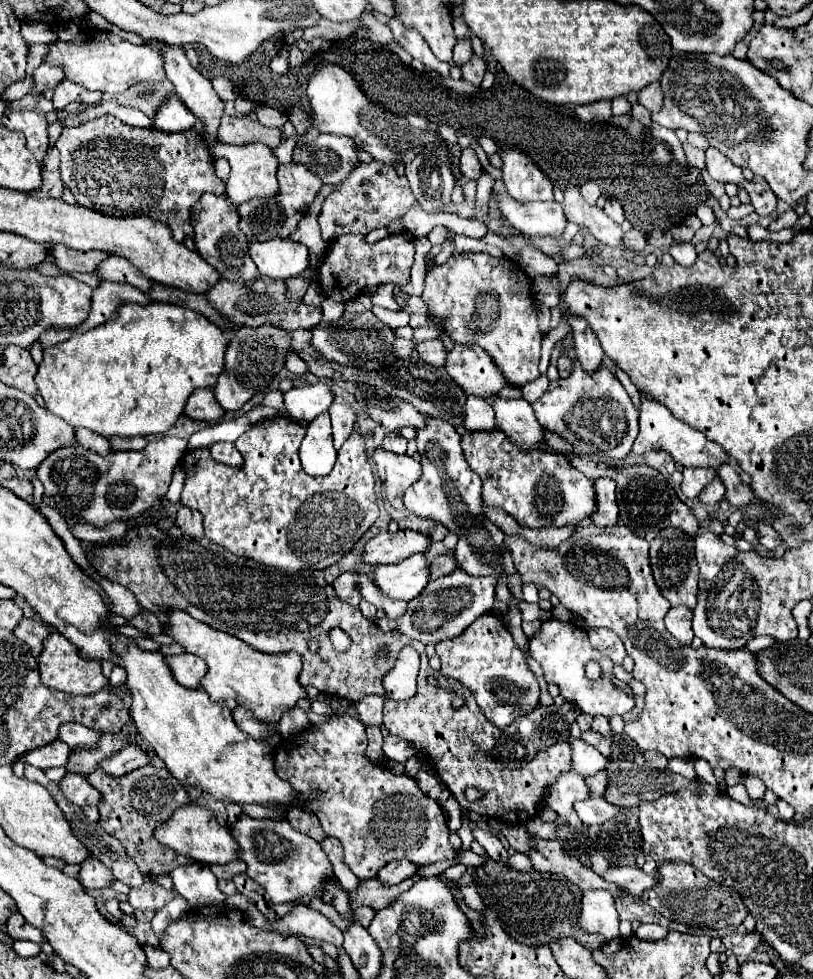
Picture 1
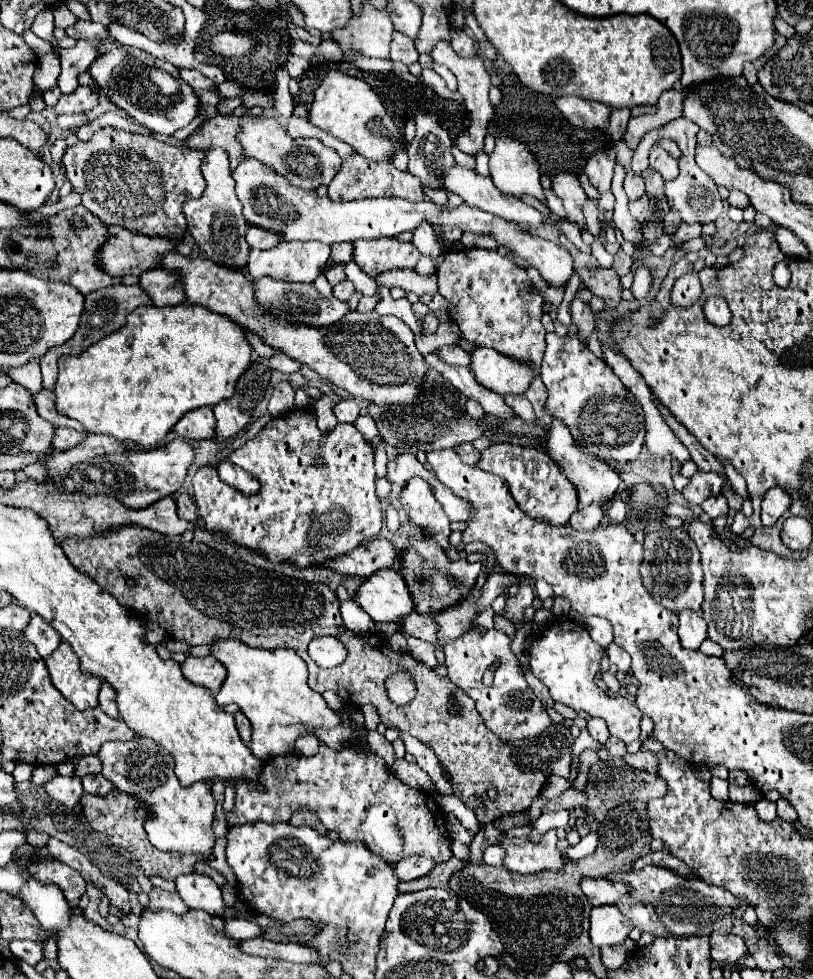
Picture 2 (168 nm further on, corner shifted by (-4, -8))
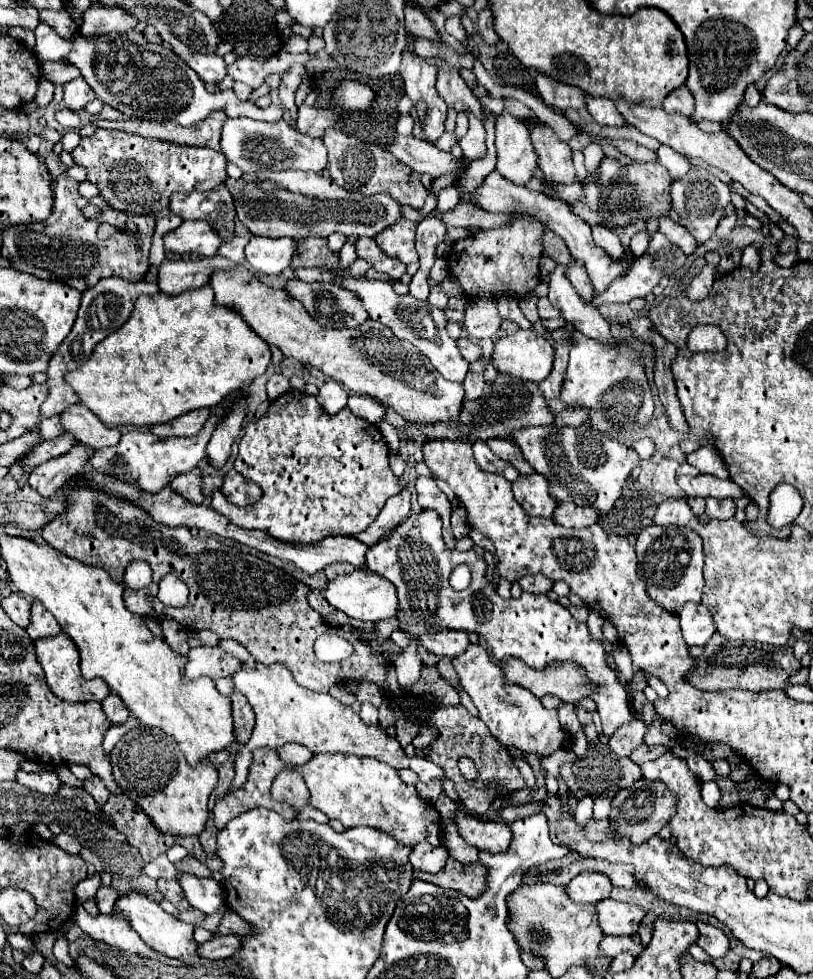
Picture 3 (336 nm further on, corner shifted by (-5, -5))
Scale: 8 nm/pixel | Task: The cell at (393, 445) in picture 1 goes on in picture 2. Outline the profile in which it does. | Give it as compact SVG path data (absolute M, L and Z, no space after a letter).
M409 452L397 454L393 460L389 460L387 464L387 480L391 484L395 484L395 488L401 488L403 482L407 482L407 478L411 476L421 476L427 482L433 480L433 476L423 468L423 464Z

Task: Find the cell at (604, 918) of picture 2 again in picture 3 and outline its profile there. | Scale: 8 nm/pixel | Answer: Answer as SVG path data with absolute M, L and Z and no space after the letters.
M614 899L600 901L596 909L604 935L634 935L638 933L638 925L646 915L642 907Z

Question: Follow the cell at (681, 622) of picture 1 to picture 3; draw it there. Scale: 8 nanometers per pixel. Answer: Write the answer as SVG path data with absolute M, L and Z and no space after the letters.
M688 603L678 613L682 635L688 645L704 647L708 639L716 633L716 625L712 621L712 613L702 603Z

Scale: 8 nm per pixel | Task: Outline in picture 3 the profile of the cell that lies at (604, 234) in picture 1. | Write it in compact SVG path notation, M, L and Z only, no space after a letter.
M536 125L530 131L530 139L538 157L538 167L544 171L548 181L558 185L570 185L576 181L572 149L562 139L558 139L550 125Z

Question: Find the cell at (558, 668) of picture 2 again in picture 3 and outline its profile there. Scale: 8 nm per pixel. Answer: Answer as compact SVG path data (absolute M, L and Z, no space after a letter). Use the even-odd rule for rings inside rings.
M420 511L416 515L406 517L404 523L400 523L396 529L392 529L392 533L386 539L378 541L376 545L372 545L368 549L364 569L368 573L384 577L386 581L390 581L396 587L398 627L404 633L408 633L410 637L418 639L420 635L430 635L430 633L438 633L444 629L456 629L456 631L480 635L486 641L486 645L490 647L494 659L498 659L498 661L504 657L518 657L524 663L532 665L534 669L544 669L544 665L548 665L548 661L576 661L576 663L584 665L584 669L588 669L588 677L592 677L592 681L596 681L600 685L600 689L596 691L596 697L592 697L592 699L598 707L604 735L612 737L616 733L616 729L620 729L624 723L634 719L634 713L632 713L630 701L628 701L628 691L618 683L616 673L608 667L606 651L604 651L602 643L590 635L586 623L576 621L566 607L562 607L556 601L550 601L546 595L522 593L518 599L502 599L496 593L494 585L486 579L488 567L486 567L486 561L482 557L478 557L472 549L462 553L462 551L450 551L444 547L442 521L440 521L440 515L436 511ZM462 563L466 563L470 567L472 581L464 591L454 591L450 587L450 573Z

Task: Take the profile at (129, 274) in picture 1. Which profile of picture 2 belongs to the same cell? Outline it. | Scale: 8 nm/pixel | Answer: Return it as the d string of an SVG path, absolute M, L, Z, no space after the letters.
M161 268L143 272L137 276L137 280L155 306L177 306L187 300L187 296L183 296L183 288L175 284L175 276L171 276L171 272L163 272Z

